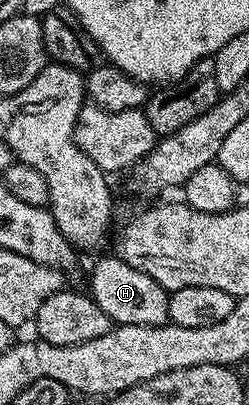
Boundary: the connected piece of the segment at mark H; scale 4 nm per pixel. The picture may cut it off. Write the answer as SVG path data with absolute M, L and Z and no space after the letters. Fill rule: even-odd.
M122 256L103 257L91 269L89 296L109 315L115 325L166 325L169 321L169 293L149 275L129 267Z

